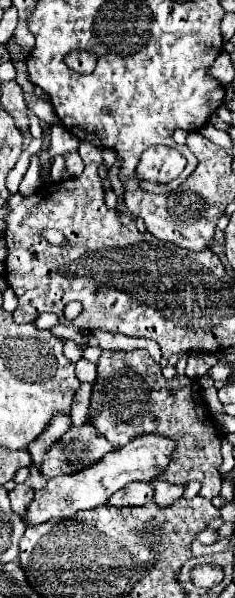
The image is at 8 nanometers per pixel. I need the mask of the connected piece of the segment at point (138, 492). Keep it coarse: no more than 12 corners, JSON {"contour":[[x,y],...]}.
{"contour":[[131,483],[111,495],[113,507],[139,507],[153,499],[149,483]]}

